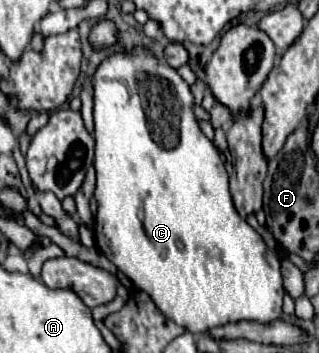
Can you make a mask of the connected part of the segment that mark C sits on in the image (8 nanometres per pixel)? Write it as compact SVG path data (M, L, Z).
M133 47L127 53L111 53L107 59L103 59L93 75L93 117L95 117L95 171L97 171L97 187L95 187L95 199L99 205L99 211L95 215L95 241L99 251L127 277L133 281L135 287L145 291L149 297L153 297L155 305L165 313L165 317L177 321L177 325L185 327L191 333L207 333L213 327L221 327L225 323L233 321L261 321L269 323L281 317L283 307L283 275L281 275L281 261L277 253L273 253L267 243L263 247L263 237L247 225L237 209L233 207L233 199L229 193L229 177L225 171L225 165L219 157L219 151L215 145L205 137L201 131L197 117L193 113L195 97L191 93L189 83L177 73L175 67L171 67L165 59L159 59L149 47Z

